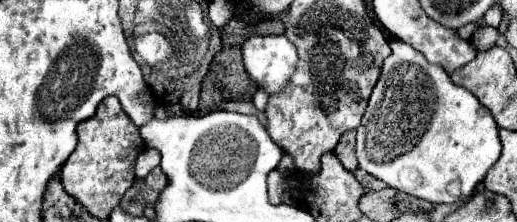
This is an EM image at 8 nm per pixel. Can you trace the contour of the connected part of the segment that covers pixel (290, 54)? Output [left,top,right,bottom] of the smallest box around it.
[242,36,298,94]

